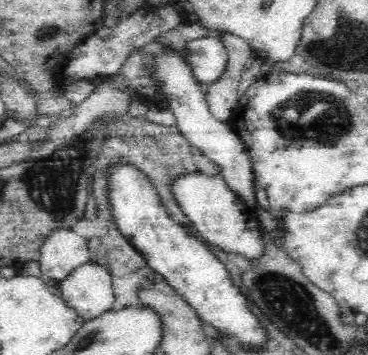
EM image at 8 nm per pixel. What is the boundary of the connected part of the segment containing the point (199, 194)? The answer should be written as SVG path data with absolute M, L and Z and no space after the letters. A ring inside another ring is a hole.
M190 171L189 174L177 175L172 180L173 198L187 218L189 225L199 231L199 237L205 237L207 243L227 251L235 258L261 258L266 243L261 236L261 213L251 209L231 188L221 176L209 176L203 171Z

